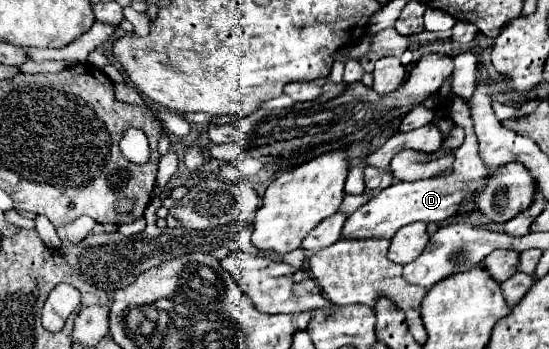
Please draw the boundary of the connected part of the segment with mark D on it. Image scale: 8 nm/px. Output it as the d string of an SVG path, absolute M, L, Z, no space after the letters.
M461 97L451 99L451 109L449 109L451 119L465 129L465 143L455 151L455 161L451 165L451 171L441 173L439 177L429 177L413 183L393 183L391 187L383 189L379 195L369 199L365 205L361 205L353 215L347 217L347 223L343 227L343 237L355 237L355 239L371 239L371 237L385 237L391 239L399 227L405 227L409 223L417 221L443 221L449 217L461 215L461 203L469 199L469 195L477 197L483 189L485 183L491 179L493 169L489 169L477 151L477 135L473 131L473 121L467 103Z

